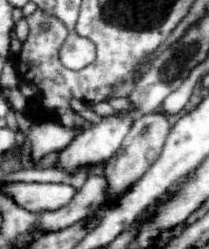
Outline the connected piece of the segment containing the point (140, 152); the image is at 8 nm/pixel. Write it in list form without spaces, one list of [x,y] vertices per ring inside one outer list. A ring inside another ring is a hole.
[[[153,112],[153,114],[145,114],[141,118],[137,118],[129,130],[129,134],[125,136],[119,152],[105,164],[105,176],[109,180],[109,196],[117,198],[121,196],[131,184],[135,184],[135,180],[139,180],[139,176],[143,176],[143,172],[147,172],[147,168],[159,158],[159,152],[163,150],[163,144],[167,140],[171,126],[165,114],[161,112]]]

